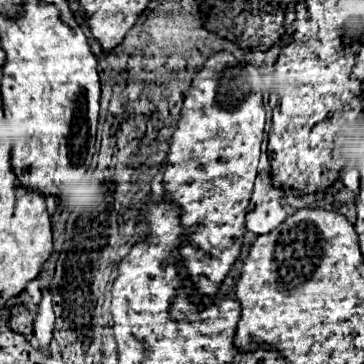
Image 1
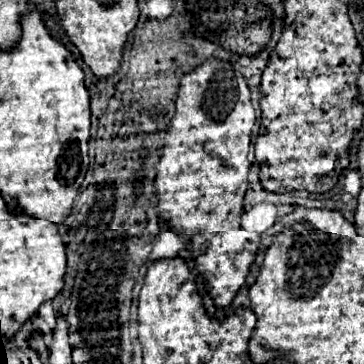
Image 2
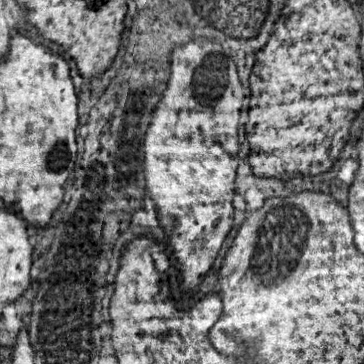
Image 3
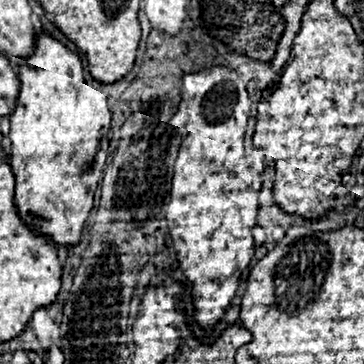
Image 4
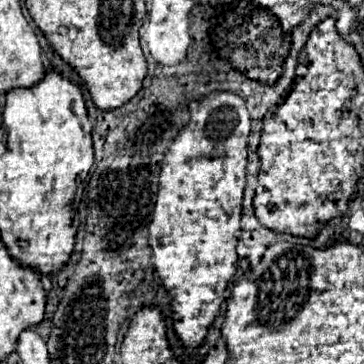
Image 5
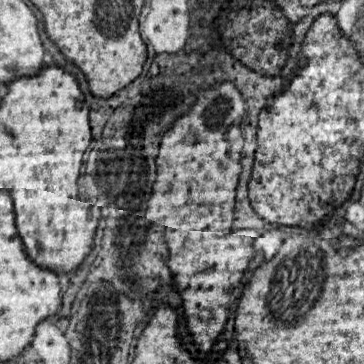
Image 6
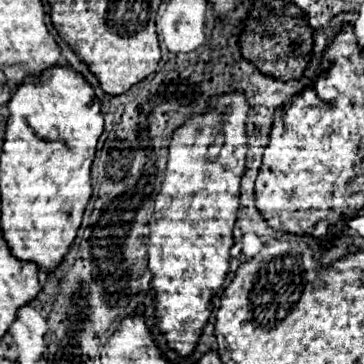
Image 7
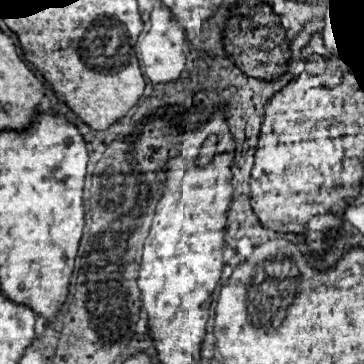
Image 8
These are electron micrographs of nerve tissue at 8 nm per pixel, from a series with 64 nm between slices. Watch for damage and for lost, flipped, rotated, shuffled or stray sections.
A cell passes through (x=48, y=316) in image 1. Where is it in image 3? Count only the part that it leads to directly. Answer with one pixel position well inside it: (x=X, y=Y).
(x=23, y=353)

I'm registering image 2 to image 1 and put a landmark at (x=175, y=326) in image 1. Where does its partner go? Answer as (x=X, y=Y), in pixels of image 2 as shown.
(x=198, y=331)

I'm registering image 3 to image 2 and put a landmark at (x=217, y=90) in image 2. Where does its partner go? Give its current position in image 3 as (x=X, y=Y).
(x=206, y=67)

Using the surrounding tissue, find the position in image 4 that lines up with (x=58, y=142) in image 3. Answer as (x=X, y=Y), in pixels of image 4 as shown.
(x=89, y=146)

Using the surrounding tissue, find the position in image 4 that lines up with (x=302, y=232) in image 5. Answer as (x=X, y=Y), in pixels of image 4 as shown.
(x=319, y=222)

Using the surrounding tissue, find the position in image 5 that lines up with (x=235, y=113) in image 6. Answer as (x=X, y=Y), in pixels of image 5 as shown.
(x=238, y=130)

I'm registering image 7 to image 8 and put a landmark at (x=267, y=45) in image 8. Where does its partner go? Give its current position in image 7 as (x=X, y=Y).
(x=292, y=49)

